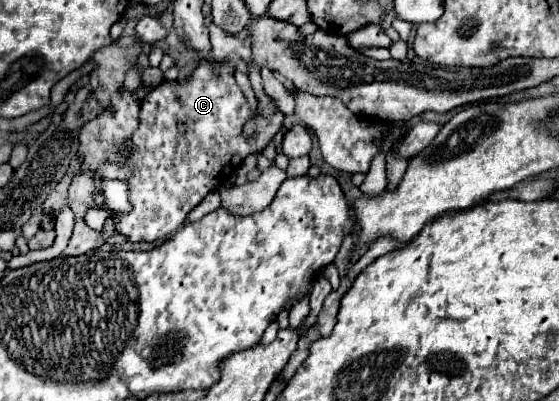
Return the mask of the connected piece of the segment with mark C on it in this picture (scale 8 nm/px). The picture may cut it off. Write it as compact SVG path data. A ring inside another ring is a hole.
M203 61L193 69L193 73L187 75L185 81L165 81L159 87L151 89L145 99L141 101L141 111L139 111L139 127L135 135L131 135L131 143L123 147L123 155L127 159L123 163L103 163L95 175L101 179L121 179L127 181L129 185L129 203L131 211L129 213L117 213L117 211L107 211L109 217L115 221L115 231L125 235L131 243L141 243L141 241L157 241L165 239L167 235L175 233L187 219L187 213L197 207L203 197L209 191L215 191L227 179L231 173L239 169L243 159L251 153L261 153L267 143L275 137L277 131L283 129L283 113L275 105L275 113L271 119L263 119L261 109L251 109L241 87L235 83L231 67L219 67L215 69L211 63ZM255 117L257 129L251 137L243 133L243 127L247 119ZM179 125L185 125L187 131L179 133Z

